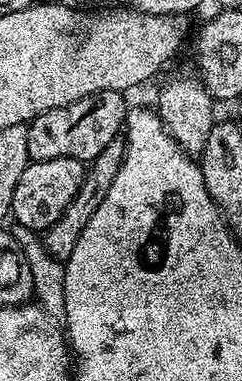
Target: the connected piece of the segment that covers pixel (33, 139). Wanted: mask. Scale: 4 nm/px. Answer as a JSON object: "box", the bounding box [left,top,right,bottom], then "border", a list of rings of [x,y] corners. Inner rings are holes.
{"box":[26,90,129,164],"border":[[[107,90],[74,100],[62,108],[42,112],[27,123],[28,139],[26,148],[33,162],[73,158],[90,164],[125,129],[128,120],[129,103],[124,103],[125,95],[118,90]]]}

